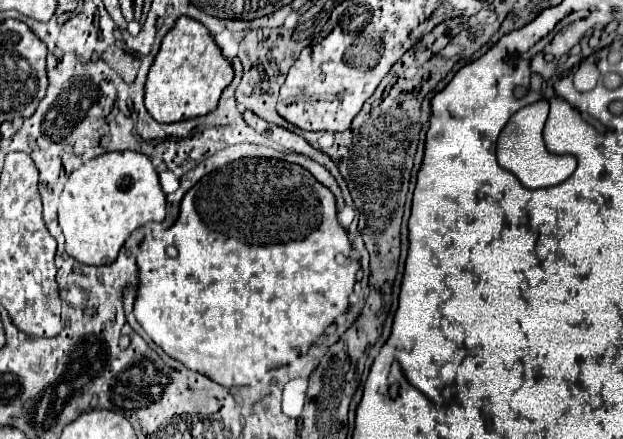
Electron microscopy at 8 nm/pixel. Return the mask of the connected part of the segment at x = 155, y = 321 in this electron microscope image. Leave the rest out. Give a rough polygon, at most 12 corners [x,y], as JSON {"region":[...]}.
{"region":[[238,159],[138,251],[134,315],[224,387],[308,353],[360,261],[308,169]]}

